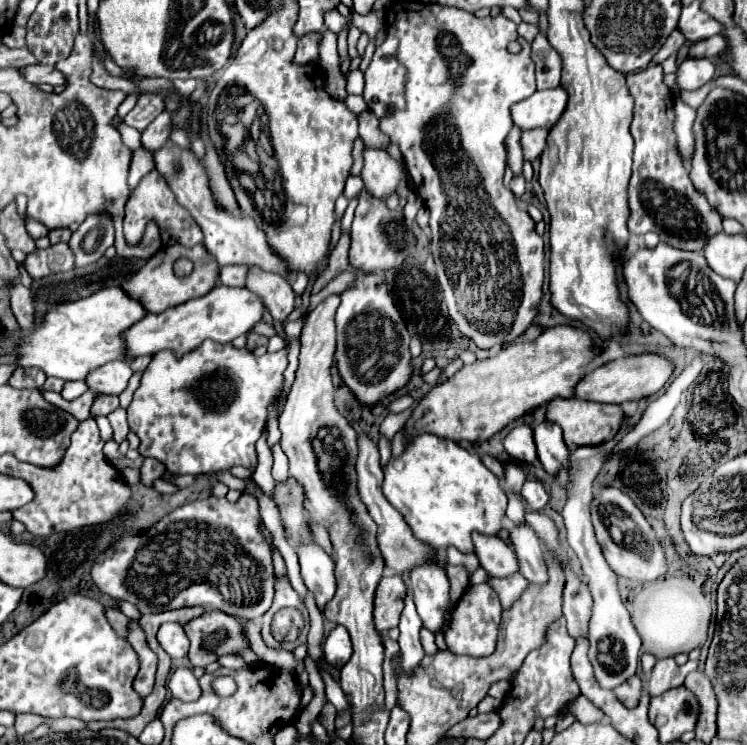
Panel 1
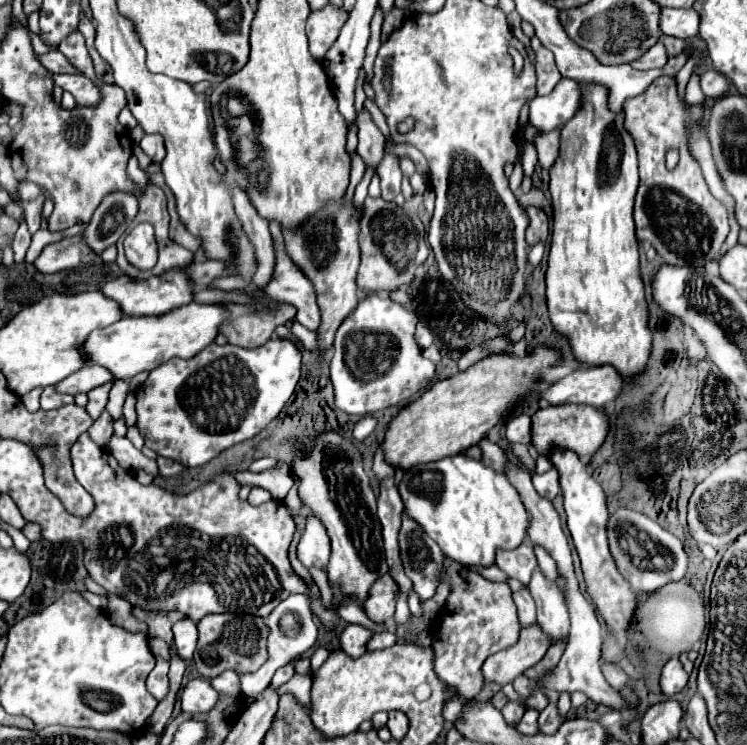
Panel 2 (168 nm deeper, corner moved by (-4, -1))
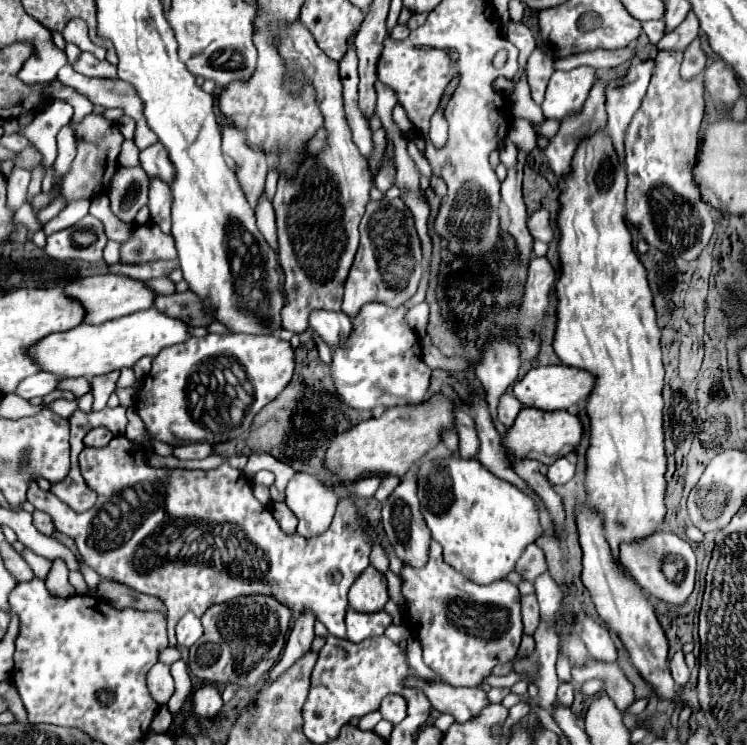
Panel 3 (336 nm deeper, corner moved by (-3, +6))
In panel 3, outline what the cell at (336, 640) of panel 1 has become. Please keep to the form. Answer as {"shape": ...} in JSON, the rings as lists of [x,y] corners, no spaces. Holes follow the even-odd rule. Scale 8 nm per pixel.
{"shape":[[[349,608],[345,616],[345,624],[347,624],[347,640],[363,642],[367,638],[381,636],[383,630],[391,624],[391,616],[385,610],[363,614],[363,612],[355,612]]]}

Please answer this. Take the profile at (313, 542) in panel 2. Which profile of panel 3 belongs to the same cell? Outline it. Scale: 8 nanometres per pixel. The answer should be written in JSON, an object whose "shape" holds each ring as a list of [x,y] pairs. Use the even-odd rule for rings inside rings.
{"shape":[[[299,472],[289,484],[287,484],[287,500],[285,504],[293,510],[293,514],[299,520],[297,534],[303,538],[315,538],[323,534],[335,514],[337,496],[333,490],[325,484],[321,484],[317,478]]]}

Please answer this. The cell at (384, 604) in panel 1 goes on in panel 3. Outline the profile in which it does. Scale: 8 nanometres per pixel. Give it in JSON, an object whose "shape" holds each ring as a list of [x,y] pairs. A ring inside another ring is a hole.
{"shape":[[[369,566],[349,590],[349,606],[357,612],[379,612],[389,600],[385,576]]]}

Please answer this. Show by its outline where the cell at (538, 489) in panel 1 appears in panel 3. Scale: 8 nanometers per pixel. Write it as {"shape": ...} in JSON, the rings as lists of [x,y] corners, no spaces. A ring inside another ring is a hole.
{"shape":[[[559,458],[557,462],[553,462],[547,470],[547,480],[553,484],[553,486],[559,486],[559,484],[567,484],[571,478],[573,478],[573,472],[575,472],[575,466],[569,464],[567,458]]]}

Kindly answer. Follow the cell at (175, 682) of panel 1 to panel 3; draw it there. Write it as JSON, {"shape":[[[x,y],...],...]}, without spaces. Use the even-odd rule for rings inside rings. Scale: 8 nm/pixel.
{"shape":[[[213,684],[199,686],[191,694],[191,706],[193,706],[193,712],[203,718],[209,718],[209,720],[217,718],[223,710],[223,700],[221,700],[217,686],[213,686]]]}

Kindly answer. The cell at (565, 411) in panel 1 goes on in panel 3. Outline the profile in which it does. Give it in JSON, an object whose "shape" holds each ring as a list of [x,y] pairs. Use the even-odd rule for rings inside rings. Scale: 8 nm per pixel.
{"shape":[[[523,408],[519,412],[519,418],[515,418],[515,426],[507,430],[509,434],[503,438],[503,446],[507,450],[515,450],[519,458],[531,458],[539,460],[543,464],[553,464],[557,458],[567,456],[569,452],[575,452],[577,446],[583,440],[583,422],[577,414],[569,414],[565,410],[535,410],[535,408]]]}

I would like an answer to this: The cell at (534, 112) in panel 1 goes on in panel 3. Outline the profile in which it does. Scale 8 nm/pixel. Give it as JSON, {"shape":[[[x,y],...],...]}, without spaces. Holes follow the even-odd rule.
{"shape":[[[579,66],[573,70],[557,70],[545,92],[545,100],[541,104],[543,116],[561,120],[569,112],[581,110],[583,102],[587,100],[587,94],[593,86],[595,70],[589,66]]]}

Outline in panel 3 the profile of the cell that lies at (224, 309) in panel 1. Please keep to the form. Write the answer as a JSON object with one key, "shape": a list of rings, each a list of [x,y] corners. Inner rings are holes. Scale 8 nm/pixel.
{"shape":[[[157,308],[135,312],[117,320],[109,320],[103,324],[79,324],[73,330],[49,334],[43,342],[37,342],[31,348],[35,362],[39,362],[41,370],[53,372],[65,378],[77,376],[99,376],[113,370],[133,368],[139,358],[151,356],[155,358],[165,346],[181,344],[191,338],[191,326],[179,318],[171,318]]]}

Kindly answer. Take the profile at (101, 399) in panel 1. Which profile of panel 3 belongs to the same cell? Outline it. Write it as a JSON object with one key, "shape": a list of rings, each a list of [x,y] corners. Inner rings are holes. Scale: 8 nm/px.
{"shape":[[[97,426],[97,428],[93,428],[93,430],[87,432],[87,436],[85,436],[83,442],[85,442],[85,446],[101,448],[101,446],[107,446],[111,442],[111,438],[113,438],[111,430],[107,430],[105,426]]]}

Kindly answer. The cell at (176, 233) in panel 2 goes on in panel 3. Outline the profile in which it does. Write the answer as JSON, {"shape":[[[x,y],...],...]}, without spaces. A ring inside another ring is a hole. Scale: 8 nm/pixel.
{"shape":[[[151,178],[149,208],[151,208],[151,216],[159,222],[161,230],[169,234],[171,232],[171,194],[167,194],[167,184],[161,178]]]}

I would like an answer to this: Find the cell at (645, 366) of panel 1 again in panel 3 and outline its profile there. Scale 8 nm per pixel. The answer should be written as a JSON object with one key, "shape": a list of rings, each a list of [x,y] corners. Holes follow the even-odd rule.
{"shape":[[[539,366],[539,368],[531,368],[523,380],[519,380],[513,386],[513,394],[515,398],[519,398],[525,406],[533,406],[539,410],[571,410],[577,404],[585,402],[593,388],[595,388],[595,376],[589,374],[587,370],[581,368],[573,368],[573,366]]]}

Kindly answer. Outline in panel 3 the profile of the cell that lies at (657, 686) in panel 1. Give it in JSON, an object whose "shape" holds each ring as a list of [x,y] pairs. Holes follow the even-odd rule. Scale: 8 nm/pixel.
{"shape":[[[677,650],[669,662],[669,668],[671,668],[671,674],[673,674],[673,680],[677,686],[685,686],[689,682],[689,668],[683,660],[683,652]]]}

